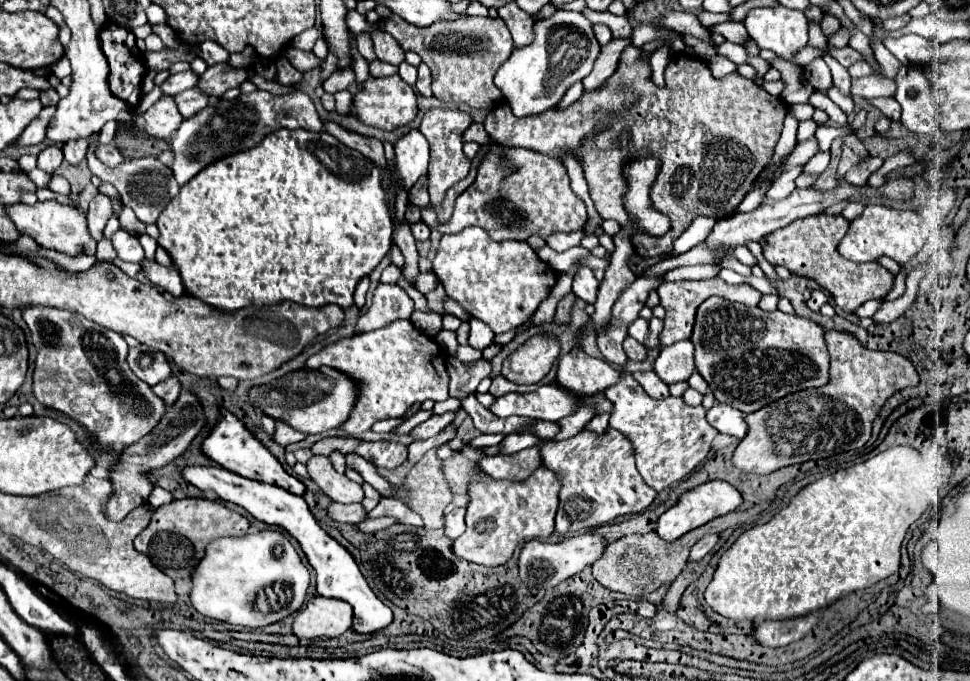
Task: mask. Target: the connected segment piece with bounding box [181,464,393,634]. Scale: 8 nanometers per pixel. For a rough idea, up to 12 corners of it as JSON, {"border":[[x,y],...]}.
{"border":[[187,464],[203,492],[285,528],[317,574],[317,594],[353,606],[353,630],[393,622],[353,556],[307,502],[219,466]]}

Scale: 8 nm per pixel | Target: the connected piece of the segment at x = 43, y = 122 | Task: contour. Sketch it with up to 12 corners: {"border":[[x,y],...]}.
{"border":[[43,108],[17,138],[17,146],[45,140],[45,130],[55,108]]}

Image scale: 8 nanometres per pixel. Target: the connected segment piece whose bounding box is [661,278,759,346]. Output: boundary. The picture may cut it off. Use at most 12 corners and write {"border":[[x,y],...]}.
{"border":[[701,280],[685,292],[663,292],[661,344],[689,340],[695,312],[709,296],[757,306],[751,288]]}

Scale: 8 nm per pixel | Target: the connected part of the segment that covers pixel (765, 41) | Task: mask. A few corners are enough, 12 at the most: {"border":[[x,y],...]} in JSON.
{"border":[[785,6],[751,8],[749,36],[797,64],[809,22]]}

